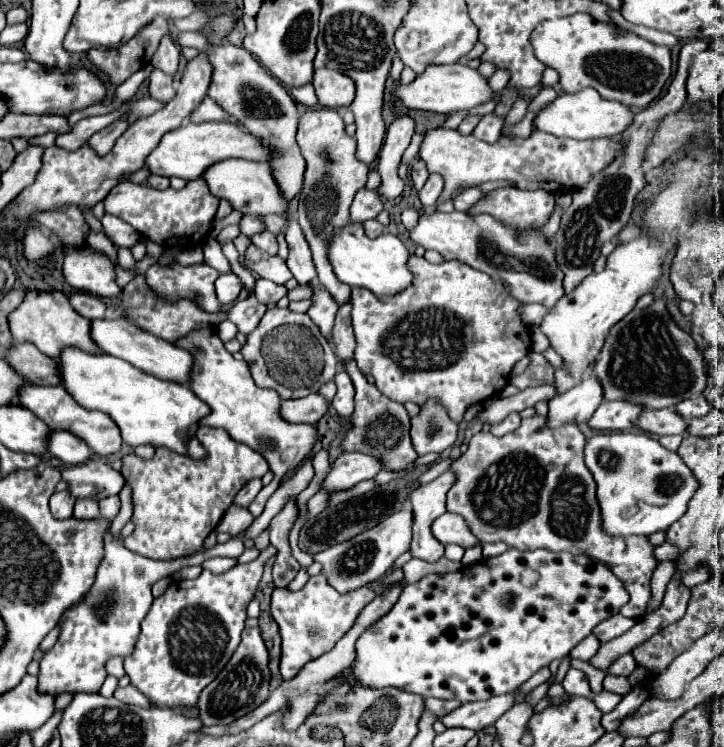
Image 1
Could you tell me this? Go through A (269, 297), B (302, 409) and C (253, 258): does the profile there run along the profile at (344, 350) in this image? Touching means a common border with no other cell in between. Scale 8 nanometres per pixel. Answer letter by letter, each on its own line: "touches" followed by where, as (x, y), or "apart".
A: apart
B: apart
C: apart

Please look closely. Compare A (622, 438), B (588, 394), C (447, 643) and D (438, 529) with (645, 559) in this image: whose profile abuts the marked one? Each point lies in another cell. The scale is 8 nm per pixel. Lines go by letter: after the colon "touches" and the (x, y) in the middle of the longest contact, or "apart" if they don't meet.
A: touches (598, 501)
B: touches (560, 425)
C: touches (583, 555)
D: touches (467, 523)

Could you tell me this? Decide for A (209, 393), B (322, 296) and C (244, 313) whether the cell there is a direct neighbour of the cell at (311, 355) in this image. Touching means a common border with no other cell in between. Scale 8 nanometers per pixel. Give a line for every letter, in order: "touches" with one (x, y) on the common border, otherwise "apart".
A: touches (255, 382)
B: touches (318, 328)
C: touches (259, 321)

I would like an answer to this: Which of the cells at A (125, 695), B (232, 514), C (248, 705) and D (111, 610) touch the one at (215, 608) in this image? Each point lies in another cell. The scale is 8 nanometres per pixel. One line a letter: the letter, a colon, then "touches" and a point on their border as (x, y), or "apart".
A: touches (143, 693)
B: apart
C: touches (222, 669)
D: touches (140, 629)

